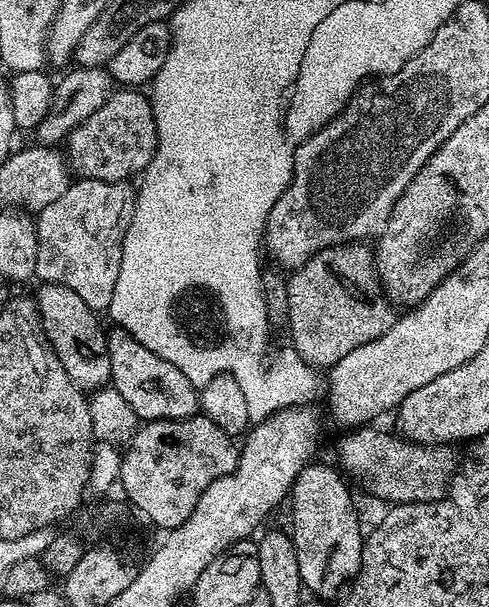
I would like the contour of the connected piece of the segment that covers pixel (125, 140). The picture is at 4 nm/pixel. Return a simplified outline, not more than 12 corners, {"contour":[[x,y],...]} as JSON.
{"contour":[[113,90],[69,132],[79,178],[123,183],[156,152],[149,96]]}

